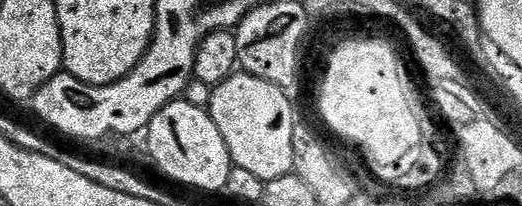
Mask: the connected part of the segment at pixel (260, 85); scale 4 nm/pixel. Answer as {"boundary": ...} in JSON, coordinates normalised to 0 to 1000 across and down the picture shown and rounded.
{"boundary":[[[452,345],[420,413],[408,417],[402,461],[400,553],[406,597],[429,655],[429,694],[441,738],[443,786],[467,830],[483,830],[483,850],[500,879],[513,883],[536,869],[544,850],[563,835],[563,510],[556,495],[557,456],[533,413],[513,403],[481,354]]]}

